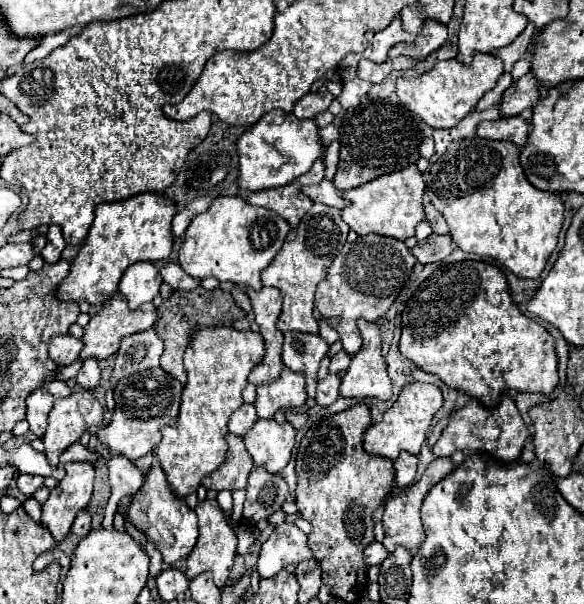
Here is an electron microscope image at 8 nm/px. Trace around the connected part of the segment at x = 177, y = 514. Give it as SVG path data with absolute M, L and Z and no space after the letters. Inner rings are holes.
M151 466L145 474L143 486L131 496L131 502L127 508L117 508L117 512L129 520L137 530L145 532L145 536L153 542L153 546L161 552L165 564L175 564L181 558L187 558L193 546L197 544L199 526L197 526L197 514L185 504L185 500L179 500L167 486L165 472L161 466Z

